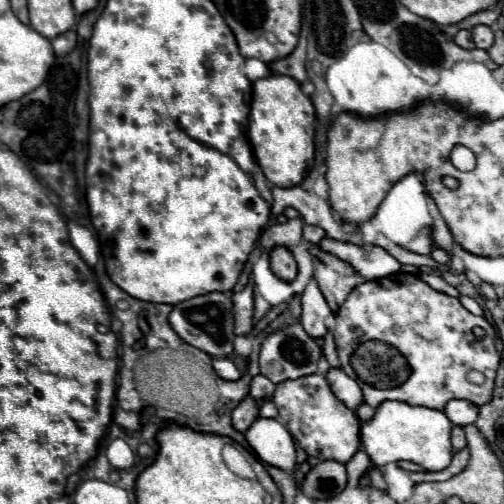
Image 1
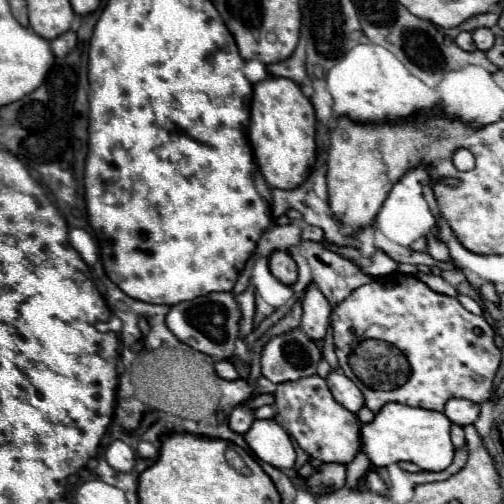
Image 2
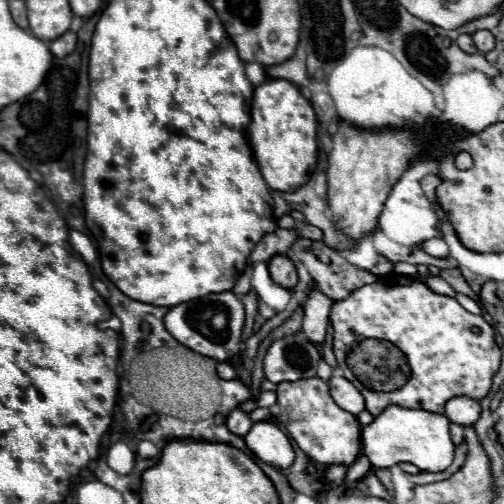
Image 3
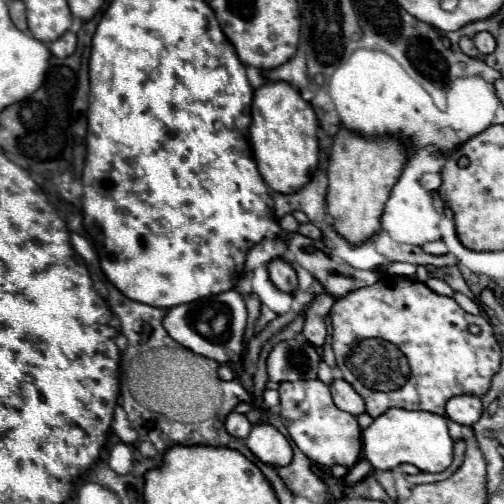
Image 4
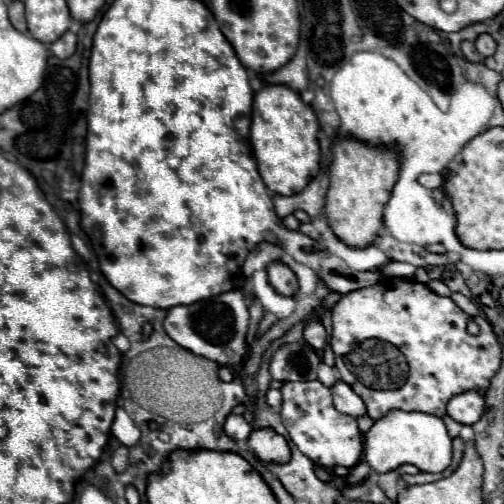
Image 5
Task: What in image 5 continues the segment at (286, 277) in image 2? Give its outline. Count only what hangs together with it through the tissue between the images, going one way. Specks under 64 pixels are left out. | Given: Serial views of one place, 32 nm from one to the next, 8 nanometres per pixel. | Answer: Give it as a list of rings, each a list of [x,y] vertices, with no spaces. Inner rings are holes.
[[[272,262],[268,268],[268,282],[272,284],[272,288],[282,294],[282,296],[294,296],[298,292],[298,280],[294,276],[294,272],[284,266],[282,262]]]

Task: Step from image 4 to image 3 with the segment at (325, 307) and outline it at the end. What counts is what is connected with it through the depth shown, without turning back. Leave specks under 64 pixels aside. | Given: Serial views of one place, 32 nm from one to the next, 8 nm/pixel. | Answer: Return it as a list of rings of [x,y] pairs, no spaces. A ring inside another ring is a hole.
[[[314,290],[304,302],[302,332],[314,344],[322,344],[326,338],[330,308],[332,308],[332,300],[328,300],[328,296],[322,294],[320,290]]]

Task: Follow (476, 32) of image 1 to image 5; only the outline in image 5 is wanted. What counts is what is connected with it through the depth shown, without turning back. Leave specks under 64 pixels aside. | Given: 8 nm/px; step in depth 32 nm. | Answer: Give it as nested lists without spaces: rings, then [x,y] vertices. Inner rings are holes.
[[[480,34],[474,44],[476,44],[476,50],[478,50],[484,58],[488,58],[488,56],[492,56],[492,54],[496,52],[496,42],[492,40],[490,34]]]

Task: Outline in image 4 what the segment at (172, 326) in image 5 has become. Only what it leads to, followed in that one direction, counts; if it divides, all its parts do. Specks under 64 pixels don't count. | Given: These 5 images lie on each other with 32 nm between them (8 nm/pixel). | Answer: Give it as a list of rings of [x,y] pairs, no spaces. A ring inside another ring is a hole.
[[[228,290],[204,300],[196,300],[192,304],[180,304],[170,308],[164,318],[166,332],[184,348],[194,354],[216,360],[218,364],[234,364],[244,354],[244,332],[246,332],[246,304],[240,292]]]

